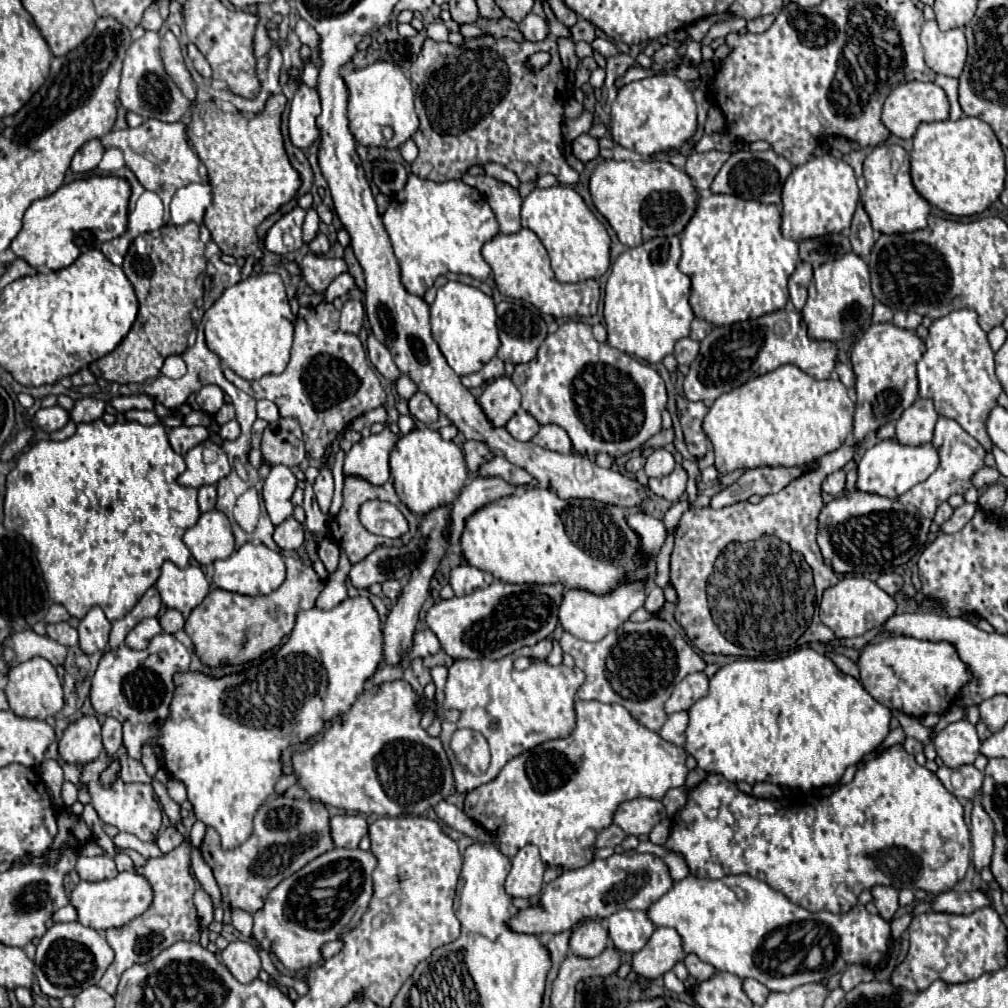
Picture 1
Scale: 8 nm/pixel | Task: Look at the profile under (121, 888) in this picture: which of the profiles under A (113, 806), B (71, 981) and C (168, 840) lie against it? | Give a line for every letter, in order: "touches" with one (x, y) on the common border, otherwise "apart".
A: apart
B: touches (89, 927)
C: apart

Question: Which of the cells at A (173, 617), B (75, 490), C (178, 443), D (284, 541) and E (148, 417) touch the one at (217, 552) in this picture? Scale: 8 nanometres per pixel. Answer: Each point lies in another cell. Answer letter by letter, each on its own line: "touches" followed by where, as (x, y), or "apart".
A: apart
B: touches (184, 534)
C: apart
D: apart
E: apart

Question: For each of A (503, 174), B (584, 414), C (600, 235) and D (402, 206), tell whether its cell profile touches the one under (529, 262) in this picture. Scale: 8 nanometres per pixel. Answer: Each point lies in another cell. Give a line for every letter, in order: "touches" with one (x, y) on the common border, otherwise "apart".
A: apart
B: touches (570, 318)
C: touches (549, 260)
D: touches (482, 254)

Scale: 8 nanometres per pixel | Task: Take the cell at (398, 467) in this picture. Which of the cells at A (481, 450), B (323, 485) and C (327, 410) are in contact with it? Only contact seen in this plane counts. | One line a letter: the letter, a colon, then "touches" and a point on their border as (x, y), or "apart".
A: touches (464, 459)
B: apart
C: apart

